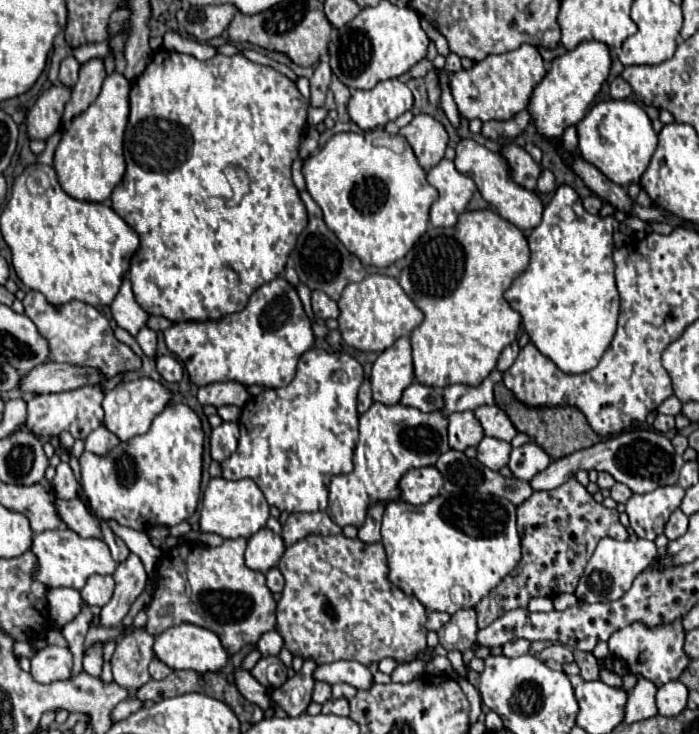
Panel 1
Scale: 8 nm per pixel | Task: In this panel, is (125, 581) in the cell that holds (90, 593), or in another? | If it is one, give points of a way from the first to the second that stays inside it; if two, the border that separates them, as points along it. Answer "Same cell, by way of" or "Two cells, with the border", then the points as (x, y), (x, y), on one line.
Two cells, with the border (101, 607), (105, 606), (112, 597), (115, 588), (115, 580), (113, 575)

